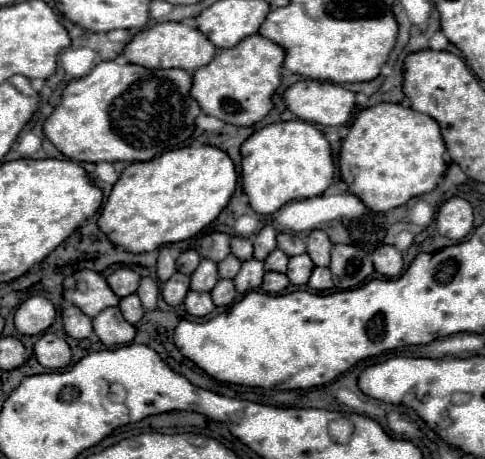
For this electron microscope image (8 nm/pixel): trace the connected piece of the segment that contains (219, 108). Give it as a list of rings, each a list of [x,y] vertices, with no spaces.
[[[250,35],[238,45],[228,49],[218,49],[216,57],[192,73],[190,97],[198,101],[206,115],[218,117],[224,123],[250,127],[264,119],[272,109],[272,93],[280,83],[280,65],[284,59],[284,49],[262,35]]]

